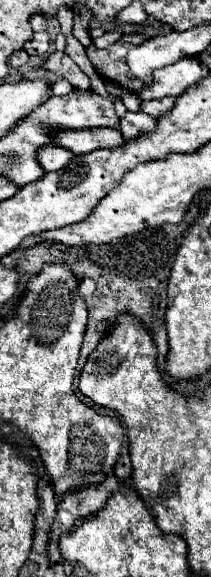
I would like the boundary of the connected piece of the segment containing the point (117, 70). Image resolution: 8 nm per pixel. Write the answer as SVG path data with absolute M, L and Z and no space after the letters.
M126 34L118 42L114 42L112 46L108 46L104 50L96 48L94 44L90 44L86 48L86 52L88 52L88 58L94 64L96 72L102 78L106 78L110 82L116 82L116 84L120 84L120 86L136 92L136 90L144 88L144 84L140 80L136 80L136 76L132 76L132 72L128 70L124 58L126 58L130 46L142 44L146 38L148 36L144 36L144 34Z

